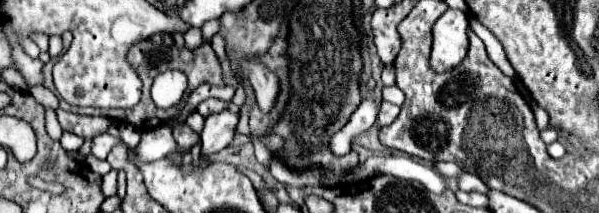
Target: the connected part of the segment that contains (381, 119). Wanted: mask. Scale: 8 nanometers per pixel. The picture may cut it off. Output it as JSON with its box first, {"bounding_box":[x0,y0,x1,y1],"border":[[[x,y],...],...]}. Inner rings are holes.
{"bounding_box":[377,102,399,128],"border":[[[381,102],[381,110],[379,110],[379,116],[377,116],[377,128],[381,128],[383,124],[391,124],[399,114],[399,106],[391,104],[391,102]]]}

